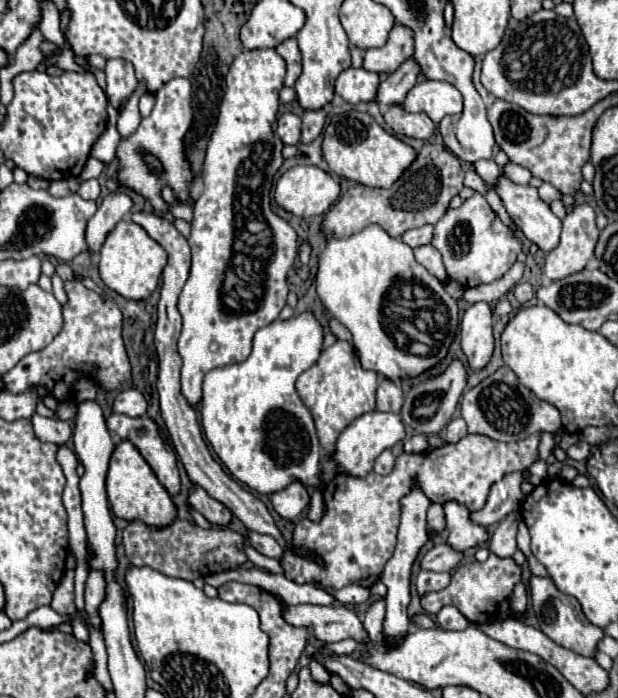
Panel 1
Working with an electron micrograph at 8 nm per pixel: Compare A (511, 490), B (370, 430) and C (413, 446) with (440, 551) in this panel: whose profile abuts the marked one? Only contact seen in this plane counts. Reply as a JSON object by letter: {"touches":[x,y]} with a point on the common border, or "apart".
{"A":"apart","B":"apart","C":"apart"}

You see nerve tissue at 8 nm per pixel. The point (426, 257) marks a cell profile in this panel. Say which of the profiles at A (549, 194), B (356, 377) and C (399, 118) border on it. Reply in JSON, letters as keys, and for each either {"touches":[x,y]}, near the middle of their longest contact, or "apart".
{"A":"apart","B":"apart","C":"apart"}

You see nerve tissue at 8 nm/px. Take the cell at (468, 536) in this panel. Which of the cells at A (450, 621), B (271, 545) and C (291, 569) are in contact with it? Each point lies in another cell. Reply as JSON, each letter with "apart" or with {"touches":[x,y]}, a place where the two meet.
{"A":"apart","B":"apart","C":{"touches":[458,502]}}

